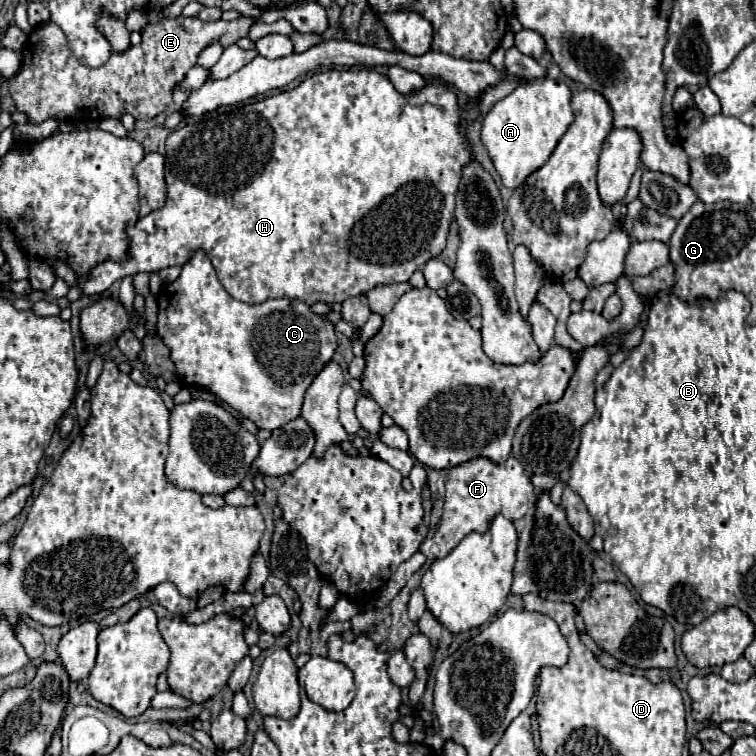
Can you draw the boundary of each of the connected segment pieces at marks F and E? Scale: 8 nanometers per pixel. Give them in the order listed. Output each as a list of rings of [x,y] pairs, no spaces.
[[[508,457],[506,463],[494,465],[488,459],[472,459],[468,463],[462,463],[448,471],[446,481],[446,501],[444,501],[444,513],[438,525],[438,531],[432,539],[426,539],[420,547],[420,551],[430,559],[446,557],[468,533],[486,533],[490,527],[490,521],[502,513],[510,521],[522,519],[530,507],[534,507],[536,495],[534,487],[530,483],[530,475],[524,473],[520,461],[514,457]]]
[[[242,15],[236,21],[200,21],[198,17],[176,17],[162,19],[156,25],[146,25],[142,31],[142,45],[130,47],[124,53],[112,53],[106,65],[100,69],[88,69],[80,65],[72,51],[68,49],[62,29],[54,23],[44,23],[34,27],[22,49],[22,69],[14,75],[10,83],[10,95],[20,111],[26,111],[30,123],[42,123],[48,117],[90,117],[92,121],[106,117],[120,117],[128,111],[136,119],[150,121],[162,113],[170,99],[172,89],[188,69],[196,65],[202,49],[210,43],[220,41],[224,47],[246,37],[254,19]]]

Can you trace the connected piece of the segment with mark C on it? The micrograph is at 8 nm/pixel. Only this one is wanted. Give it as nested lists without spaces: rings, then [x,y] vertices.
[[[196,251],[196,255],[182,267],[180,277],[174,283],[168,283],[168,289],[158,295],[156,331],[170,347],[178,379],[184,385],[198,385],[214,393],[242,417],[254,421],[256,427],[270,431],[300,415],[306,389],[332,359],[336,349],[334,325],[322,315],[310,313],[310,307],[298,299],[268,299],[262,305],[248,305],[232,299],[220,285],[204,251]]]

